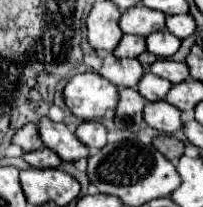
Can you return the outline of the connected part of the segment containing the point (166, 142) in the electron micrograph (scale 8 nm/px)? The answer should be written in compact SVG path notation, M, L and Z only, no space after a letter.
M157 136L157 138L153 138L153 146L169 160L179 158L183 154L183 142L179 142L173 136Z

